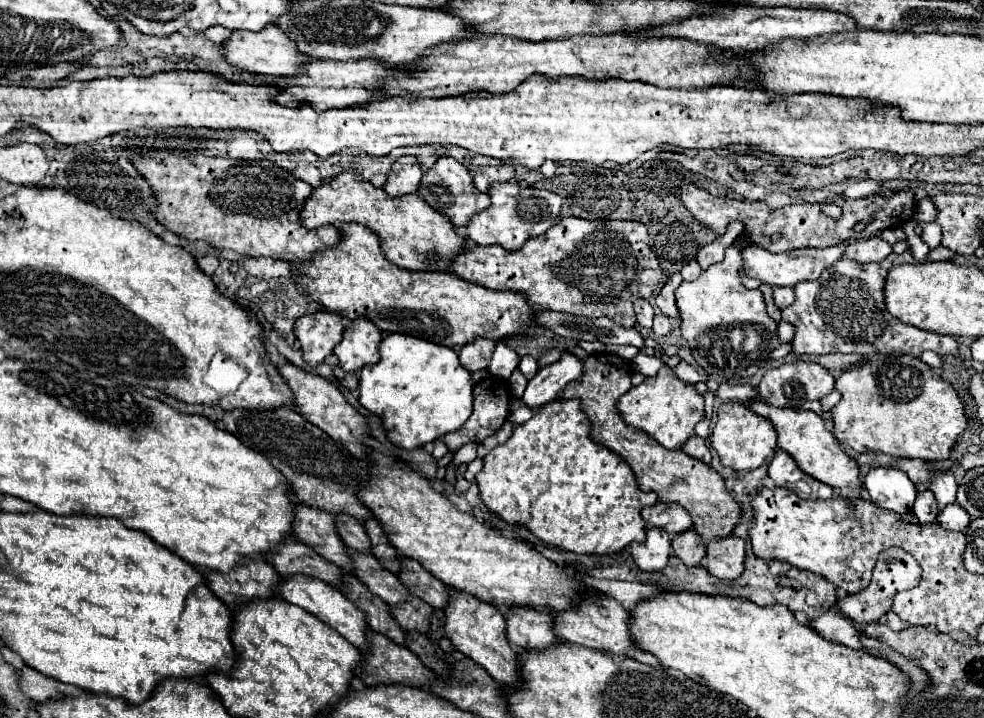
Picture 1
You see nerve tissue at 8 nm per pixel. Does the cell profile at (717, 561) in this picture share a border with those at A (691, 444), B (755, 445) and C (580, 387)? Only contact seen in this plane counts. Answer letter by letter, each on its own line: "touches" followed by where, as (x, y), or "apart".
A: apart
B: apart
C: touches (719, 538)

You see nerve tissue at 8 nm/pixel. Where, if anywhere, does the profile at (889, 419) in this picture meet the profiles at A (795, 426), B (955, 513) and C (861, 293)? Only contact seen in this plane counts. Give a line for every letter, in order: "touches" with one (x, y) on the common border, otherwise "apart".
A: touches (841, 444)
B: apart
C: touches (895, 353)

